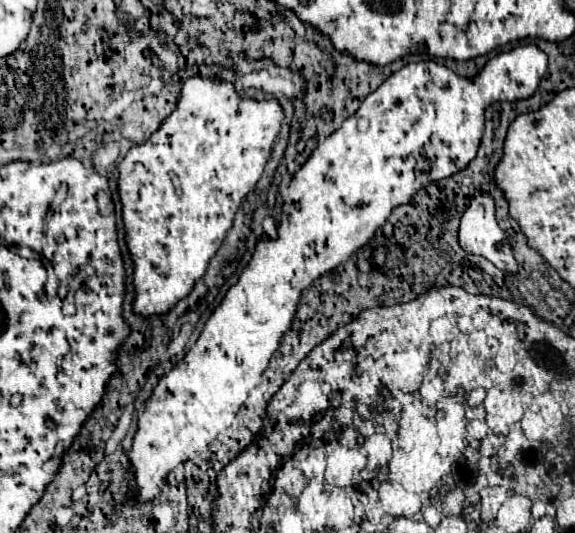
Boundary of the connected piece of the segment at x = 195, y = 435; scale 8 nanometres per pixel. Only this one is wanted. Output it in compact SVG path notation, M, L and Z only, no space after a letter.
M523 45L509 53L499 53L489 59L485 69L471 81L457 77L451 69L433 61L409 63L401 71L393 73L379 89L367 95L359 111L345 119L333 135L319 143L289 185L283 219L277 229L279 239L263 239L257 243L257 249L249 265L243 269L237 285L227 291L221 305L211 313L185 359L159 381L145 413L139 417L139 431L135 433L129 459L141 501L157 497L159 487L171 469L207 447L231 425L239 407L247 401L249 391L267 369L283 333L289 329L303 289L363 247L387 221L393 207L407 203L423 185L463 171L477 155L483 135L485 107L493 101L517 101L531 97L545 71L547 55L543 55L535 45Z

